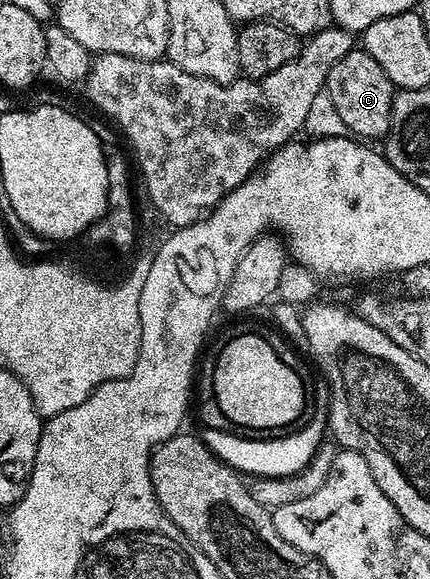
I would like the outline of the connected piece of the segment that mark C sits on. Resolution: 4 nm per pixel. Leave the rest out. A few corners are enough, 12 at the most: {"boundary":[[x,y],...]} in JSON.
{"boundary":[[354,48],[324,93],[350,135],[389,133],[395,87],[375,56]]}

